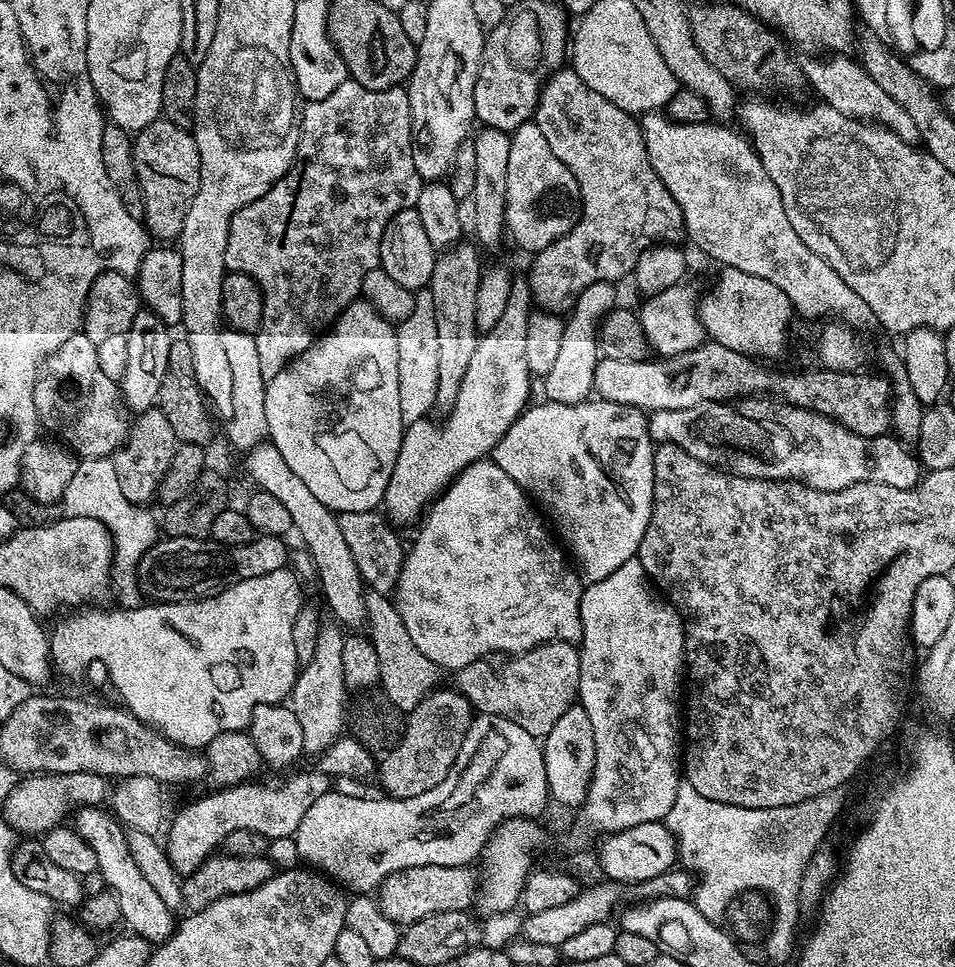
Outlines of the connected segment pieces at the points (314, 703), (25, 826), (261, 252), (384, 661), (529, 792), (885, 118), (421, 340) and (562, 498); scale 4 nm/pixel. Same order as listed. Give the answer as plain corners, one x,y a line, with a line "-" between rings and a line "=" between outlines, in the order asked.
321,623
317,627
314,658
310,658
310,662
297,671
290,697
292,713
302,725
302,746
308,754
325,752
333,742
340,739
346,728
346,687
342,670
342,648
346,636
339,623
331,623
=
79,772
78,774
58,775
56,773
28,774
17,779
14,790
2,806
3,815
9,826
20,834
45,834
57,828
66,819
69,808
77,806
99,807
112,793
111,781
102,775
=
351,78
344,80
334,94
326,94
321,100
310,100
303,105
300,118
300,141
296,147
296,158
290,170
278,181
262,198
242,206
234,214
230,222
230,234
226,238
225,269
230,272
244,272
256,280
260,293
264,295
262,302
262,318
260,326
254,335
258,350
258,363
262,370
262,378
269,381
287,366
298,354
302,354
318,338
318,334
325,331
341,312
345,312
362,293
364,276
370,270
380,267
380,247
382,234
389,222
400,213
403,208
415,208
422,181
416,169
416,154
414,151
414,137
412,134
412,115
407,91
403,87
390,90
366,90
358,81
=
365,591
364,605
368,615
366,636
378,654
379,691
383,692
386,698
390,698
390,702
394,702
400,712
412,712
414,706
422,702
422,698
436,691
441,683
442,670
434,662
430,662
430,658
426,658
426,654
418,650
418,646
414,646
414,638
410,638
406,622
402,622
395,603
385,593
=
481,712
473,715
462,738
462,750
458,750
458,758
454,758
450,774
446,774
438,786
422,794
414,794
414,798
371,798
368,794
350,797
329,790
314,802
314,806
310,806
310,810
306,810
295,835
297,854
305,865
319,870
345,889
353,888
351,891
356,894
375,893
390,874
410,870
414,866
463,868
471,865
472,859
483,853
485,844
499,824
505,820
539,817
539,812
550,804
544,749
537,737
510,722
510,718
=
844,54
808,56
801,61
801,68
807,85
810,88
812,86
820,96
818,98
837,110
838,114
886,127
908,143
917,143
920,140
920,131
914,118
911,118
910,114
906,113
906,110
903,110
870,74
866,74
859,61
853,57
850,59
850,56
=
420,290
414,298
414,310
396,328
398,338
398,403
402,405
405,426
425,419
433,411
438,388
438,322
434,322
434,298
431,291
=
588,398
579,404
548,402
543,406
544,412
535,412
532,406
524,409
523,414
510,426
510,430
506,430
506,434
502,434
492,449
491,459
502,466
502,470
506,470
506,474
510,474
510,478
514,478
514,482
518,482
518,486
541,509
548,508
547,515
556,519
555,535
567,545
570,552
572,547
574,560
576,555
575,563
583,583
589,585
602,582
602,578
606,578
606,574
614,574
614,570
618,570
626,558
624,492
616,485
616,480
624,476
623,470
619,468
620,459
624,456
624,436
632,436
636,432
633,409
599,398

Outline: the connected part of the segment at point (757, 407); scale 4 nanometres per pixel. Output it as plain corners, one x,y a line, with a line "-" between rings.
741,398
731,402
719,400
718,402
706,402
702,406
690,406
690,410
658,410
651,413
648,419
648,432
656,439
657,445
673,444
682,450
686,450
686,454
690,454
696,460
702,461
703,464
712,465
716,470
727,470
736,476
745,476
746,478
754,478
755,480
799,480
801,484
809,484
812,488
818,490
842,490
851,484
858,482
878,482
879,484
889,484
890,486
898,486
899,488
915,488
922,475
922,464
915,455
912,456
907,452
905,445
901,443
895,435
875,436
874,438
866,438
854,434
850,430
846,430
838,422
834,422
830,418
826,418
817,412
810,410
802,410
802,406
794,406
789,404
787,400
779,398

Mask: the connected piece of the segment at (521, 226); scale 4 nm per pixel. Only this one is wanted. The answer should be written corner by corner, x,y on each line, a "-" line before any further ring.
535,122
518,126
511,138
510,160
506,165
506,232
522,251
535,254
575,226
578,212
574,205
580,187
572,171
550,150
550,142
546,142

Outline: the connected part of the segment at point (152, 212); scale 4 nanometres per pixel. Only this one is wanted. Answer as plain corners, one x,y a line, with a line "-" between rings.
163,118
135,133
134,170
144,199
142,223
157,241
172,242
177,239
184,225
189,202
200,185
200,155
195,135
189,129
174,126

